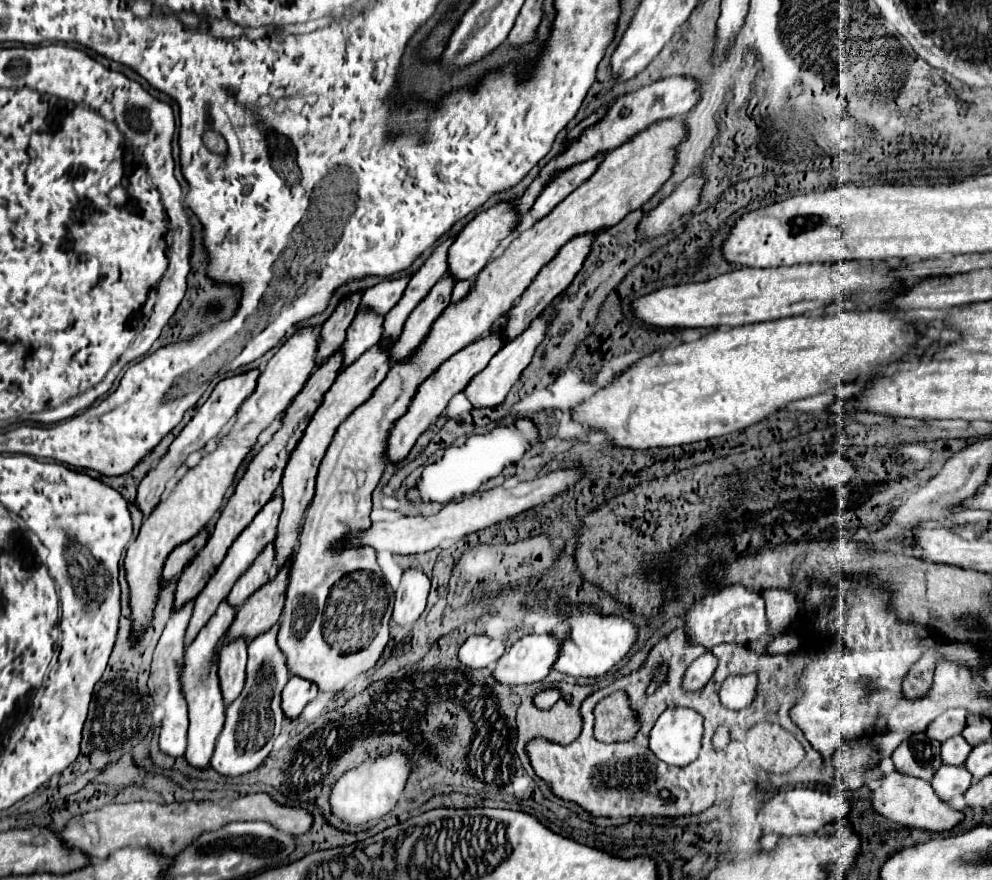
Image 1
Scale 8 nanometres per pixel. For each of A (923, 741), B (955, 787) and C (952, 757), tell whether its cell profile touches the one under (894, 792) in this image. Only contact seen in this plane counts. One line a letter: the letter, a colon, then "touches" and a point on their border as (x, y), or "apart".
A: touches (912, 776)
B: touches (935, 792)
C: apart

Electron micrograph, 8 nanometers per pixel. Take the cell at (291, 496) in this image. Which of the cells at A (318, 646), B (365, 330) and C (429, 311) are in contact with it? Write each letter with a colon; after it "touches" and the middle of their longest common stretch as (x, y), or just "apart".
A: touches (324, 456)
B: touches (361, 356)
C: touches (389, 356)

